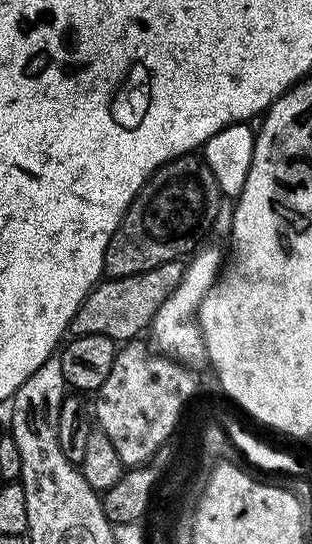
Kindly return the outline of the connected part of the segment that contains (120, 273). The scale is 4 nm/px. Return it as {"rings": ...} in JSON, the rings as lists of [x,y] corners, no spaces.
{"rings":[[[200,156],[177,157],[162,165],[137,192],[135,199],[127,207],[115,235],[111,235],[111,243],[105,252],[104,276],[109,279],[130,277],[136,273],[151,271],[168,261],[188,258],[202,244],[201,236],[214,228],[216,213],[220,209],[222,200],[219,187],[215,183],[215,175],[207,172],[205,162]]]}

